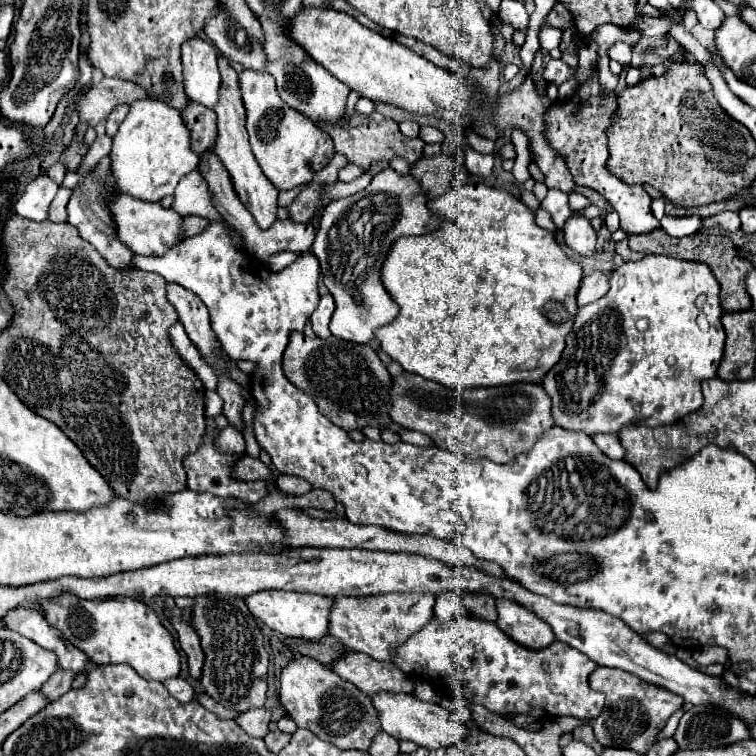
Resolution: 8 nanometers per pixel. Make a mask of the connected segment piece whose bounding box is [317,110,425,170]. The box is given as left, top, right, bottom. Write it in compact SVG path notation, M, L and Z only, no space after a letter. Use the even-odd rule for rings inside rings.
M347 110L343 112L343 116L335 122L335 124L327 124L321 122L317 124L323 132L327 132L333 142L335 142L335 150L345 154L349 158L349 162L357 164L359 168L367 170L371 164L375 164L377 160L391 160L395 156L403 156L409 164L415 164L421 158L421 150L425 146L425 142L421 142L421 138L405 138L399 132L399 126L395 120L381 116L379 112L373 112L369 116L355 112L349 120L347 120Z

